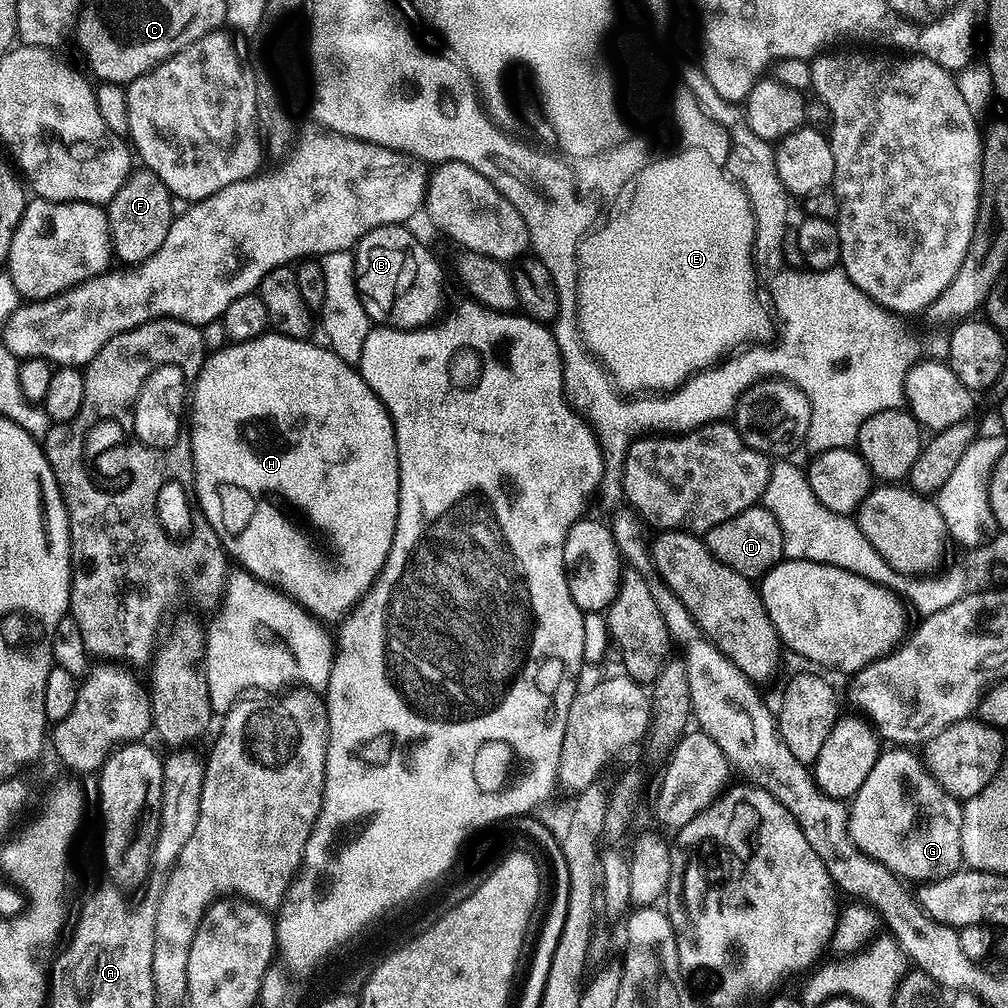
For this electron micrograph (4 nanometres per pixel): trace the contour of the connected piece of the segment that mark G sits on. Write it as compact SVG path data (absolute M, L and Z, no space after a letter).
M892 746L881 751L874 770L856 791L848 809L848 833L862 855L881 864L905 882L941 880L962 864L964 809L928 772L915 751Z

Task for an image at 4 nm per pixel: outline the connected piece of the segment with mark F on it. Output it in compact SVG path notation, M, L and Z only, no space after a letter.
M147 170L133 171L128 181L118 190L118 194L114 194L114 198L109 200L106 205L108 225L112 235L112 250L115 259L121 260L121 265L135 266L142 263L146 258L154 255L158 246L162 246L162 242L166 242L166 234L174 219L172 204L174 205L172 191L164 185L162 178L158 178L158 174Z

